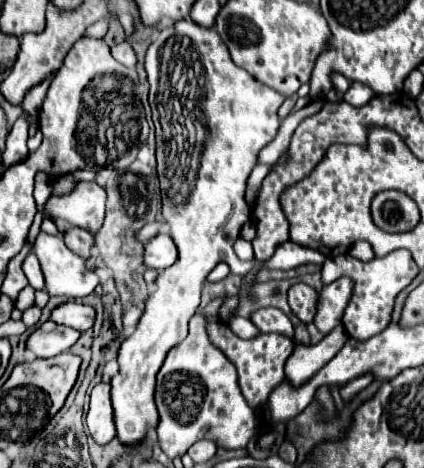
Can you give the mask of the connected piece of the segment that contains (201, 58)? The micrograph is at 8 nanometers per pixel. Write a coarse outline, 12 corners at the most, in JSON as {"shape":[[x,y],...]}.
{"shape":[[190,19],[146,51],[158,273],[110,385],[116,435],[156,427],[156,373],[208,273],[236,259],[282,93]]}

